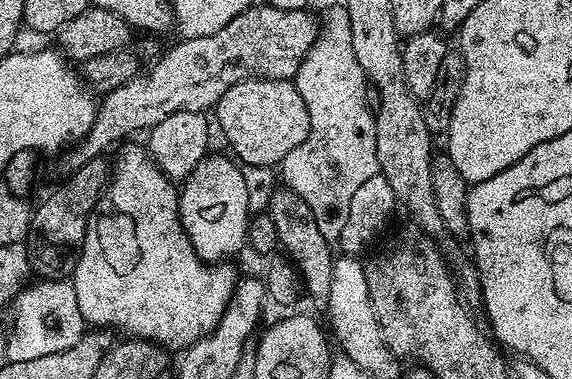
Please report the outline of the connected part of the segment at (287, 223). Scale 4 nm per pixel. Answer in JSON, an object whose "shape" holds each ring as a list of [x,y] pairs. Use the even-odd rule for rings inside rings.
{"shape":[[[280,187],[269,197],[267,211],[271,219],[275,219],[275,231],[279,231],[280,248],[286,249],[288,260],[296,266],[304,281],[304,292],[314,297],[321,307],[328,306],[331,295],[331,271],[335,260],[335,249],[330,241],[319,235],[319,226],[315,223],[315,215],[311,207],[288,187]],[[334,249],[334,253],[333,253]]]}

